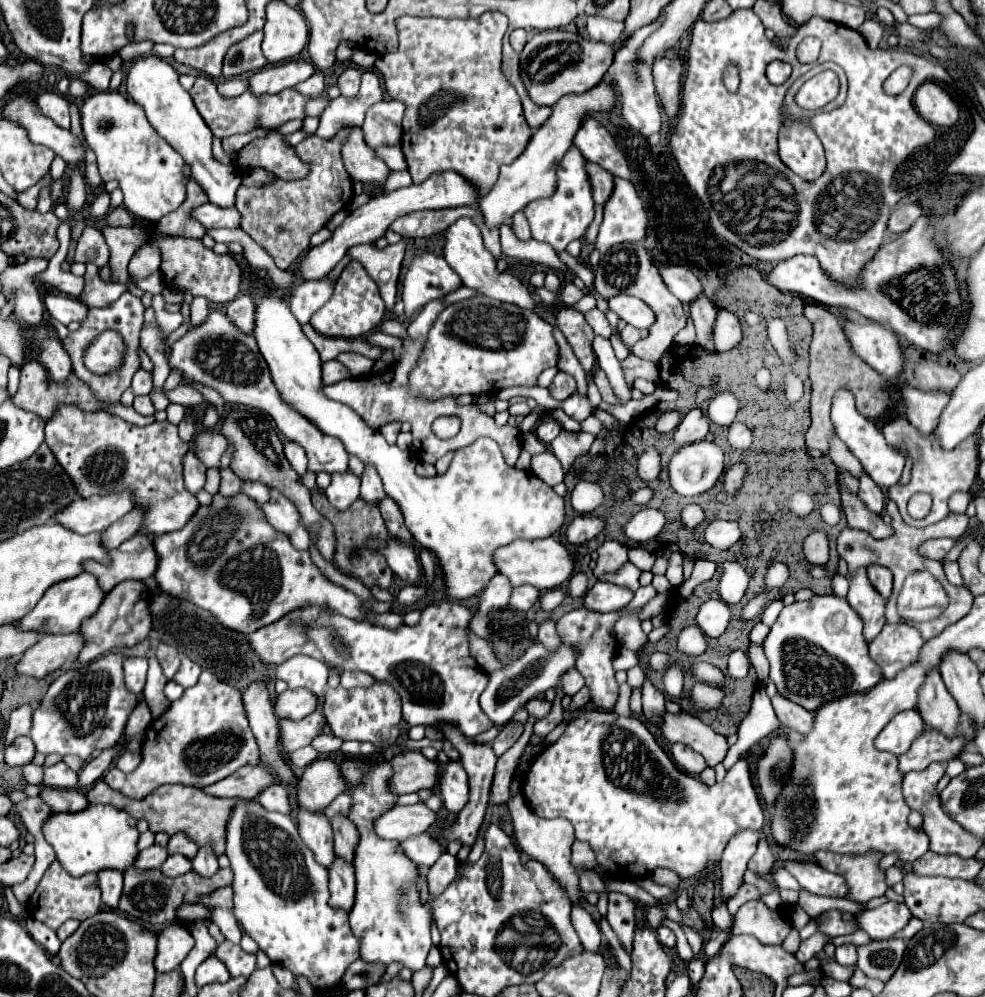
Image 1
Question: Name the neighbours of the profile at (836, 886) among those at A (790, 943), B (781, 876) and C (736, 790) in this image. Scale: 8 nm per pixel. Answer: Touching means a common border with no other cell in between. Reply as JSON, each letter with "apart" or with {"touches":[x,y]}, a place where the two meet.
{"A":"apart","B":{"touches":[792,875]},"C":"apart"}

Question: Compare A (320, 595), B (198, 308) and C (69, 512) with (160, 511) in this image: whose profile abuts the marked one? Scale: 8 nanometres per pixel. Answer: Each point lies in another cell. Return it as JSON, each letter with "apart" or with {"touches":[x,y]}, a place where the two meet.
{"A":{"touches":[180,527]},"B":"apart","C":{"touches":[111,492]}}

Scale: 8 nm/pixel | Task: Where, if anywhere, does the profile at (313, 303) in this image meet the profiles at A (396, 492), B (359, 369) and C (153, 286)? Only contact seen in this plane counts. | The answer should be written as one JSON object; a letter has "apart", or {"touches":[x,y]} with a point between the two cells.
{"A":{"touches":[293,313]},"B":"apart","C":"apart"}

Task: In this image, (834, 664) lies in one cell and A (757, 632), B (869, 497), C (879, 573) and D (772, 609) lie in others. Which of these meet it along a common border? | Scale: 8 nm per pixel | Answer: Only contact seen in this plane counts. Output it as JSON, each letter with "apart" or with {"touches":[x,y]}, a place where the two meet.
{"A":{"touches":[767,635]},"B":"apart","C":"apart","D":{"touches":[777,616]}}

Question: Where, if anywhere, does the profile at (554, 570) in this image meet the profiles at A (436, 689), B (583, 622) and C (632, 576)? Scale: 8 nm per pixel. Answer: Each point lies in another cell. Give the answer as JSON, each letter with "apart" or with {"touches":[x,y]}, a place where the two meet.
{"A":"apart","B":"apart","C":"apart"}

